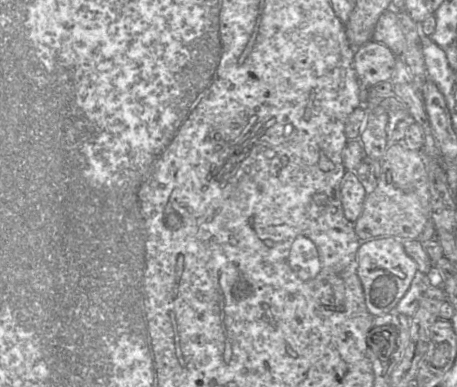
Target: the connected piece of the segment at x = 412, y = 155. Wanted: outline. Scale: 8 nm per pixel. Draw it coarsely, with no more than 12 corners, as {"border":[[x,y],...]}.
{"border":[[391,143],[354,222],[360,242],[417,239],[430,219],[422,151]]}

